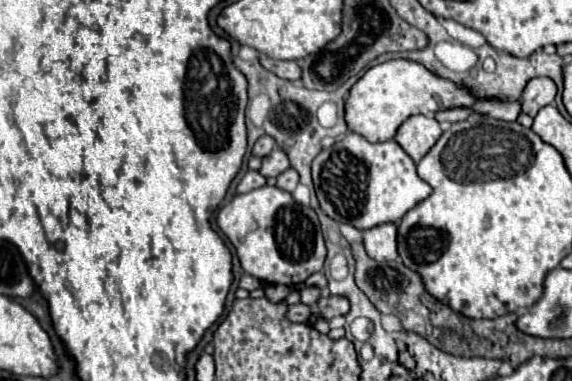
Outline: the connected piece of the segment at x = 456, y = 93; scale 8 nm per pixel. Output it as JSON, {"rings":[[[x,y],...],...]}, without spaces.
{"rings":[[[392,59],[366,71],[366,75],[350,89],[346,99],[346,121],[348,129],[366,137],[372,143],[384,143],[394,139],[398,127],[414,115],[428,115],[446,111],[450,107],[466,107],[478,115],[486,115],[500,121],[516,121],[522,113],[520,101],[482,99],[468,87],[462,87],[450,79],[442,79],[422,67],[422,63],[408,59]]]}

